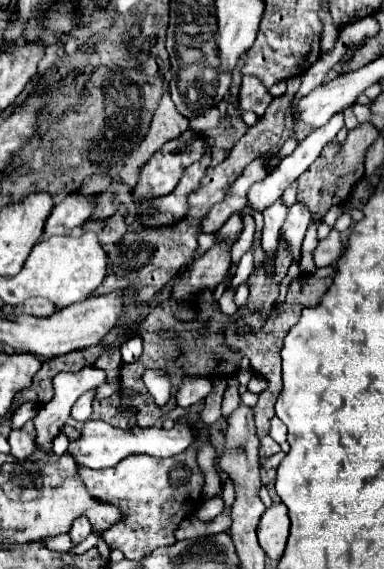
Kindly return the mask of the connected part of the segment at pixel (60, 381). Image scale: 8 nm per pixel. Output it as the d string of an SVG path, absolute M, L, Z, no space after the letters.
M84 367L78 373L58 373L54 377L54 397L34 417L34 427L38 433L36 441L40 449L50 451L52 439L60 433L60 427L66 425L76 399L82 393L102 385L104 379L104 371L96 367Z

